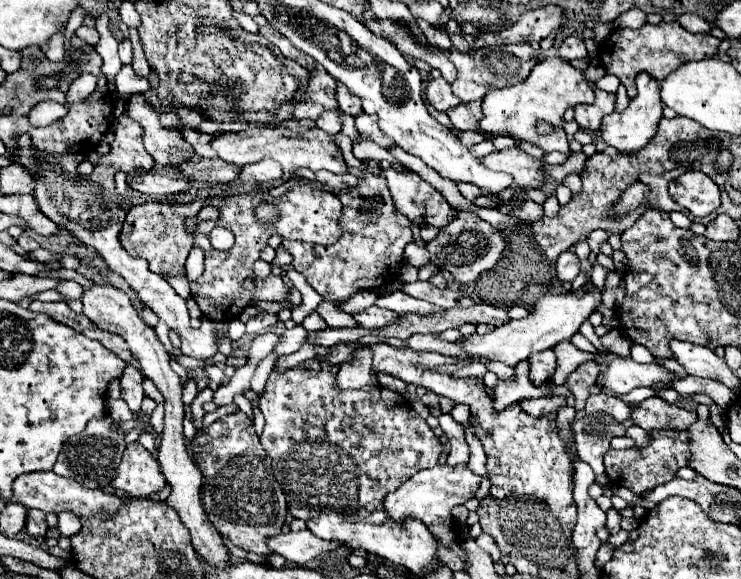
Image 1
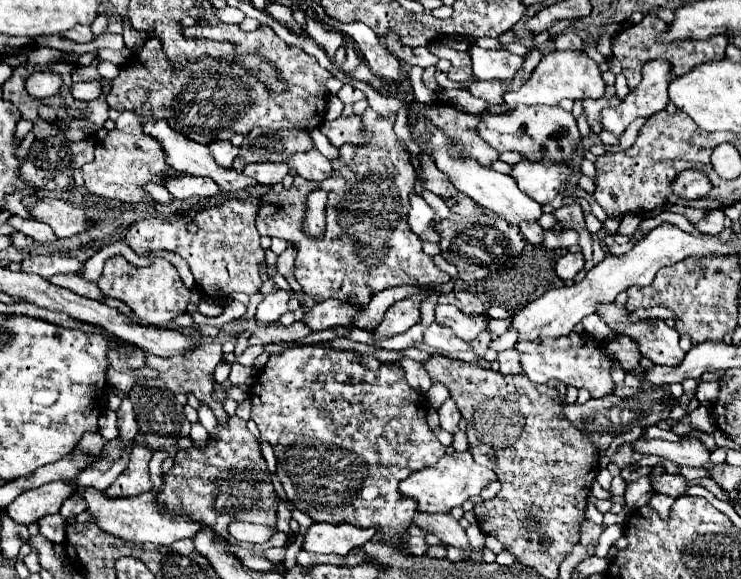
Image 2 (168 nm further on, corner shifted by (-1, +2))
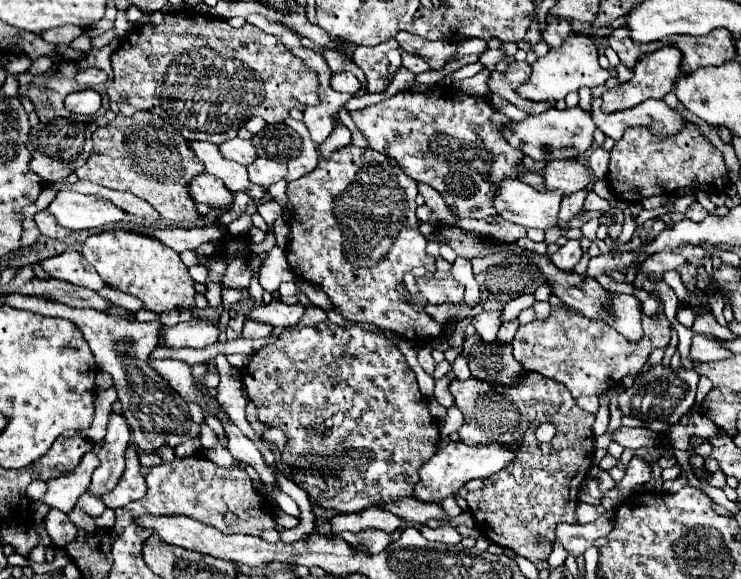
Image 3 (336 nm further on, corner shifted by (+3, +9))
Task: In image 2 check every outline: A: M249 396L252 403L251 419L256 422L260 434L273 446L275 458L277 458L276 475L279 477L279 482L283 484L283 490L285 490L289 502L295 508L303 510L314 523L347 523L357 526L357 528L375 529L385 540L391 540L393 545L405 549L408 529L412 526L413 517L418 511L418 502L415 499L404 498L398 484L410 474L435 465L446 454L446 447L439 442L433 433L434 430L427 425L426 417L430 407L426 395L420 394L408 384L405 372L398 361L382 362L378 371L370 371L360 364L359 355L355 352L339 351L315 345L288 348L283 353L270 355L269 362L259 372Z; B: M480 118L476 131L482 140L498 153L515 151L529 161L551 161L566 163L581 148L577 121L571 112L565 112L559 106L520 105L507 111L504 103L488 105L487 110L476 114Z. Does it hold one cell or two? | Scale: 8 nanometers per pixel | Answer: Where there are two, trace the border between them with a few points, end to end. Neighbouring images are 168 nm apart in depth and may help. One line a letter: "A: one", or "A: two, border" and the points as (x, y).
A: one
B: one

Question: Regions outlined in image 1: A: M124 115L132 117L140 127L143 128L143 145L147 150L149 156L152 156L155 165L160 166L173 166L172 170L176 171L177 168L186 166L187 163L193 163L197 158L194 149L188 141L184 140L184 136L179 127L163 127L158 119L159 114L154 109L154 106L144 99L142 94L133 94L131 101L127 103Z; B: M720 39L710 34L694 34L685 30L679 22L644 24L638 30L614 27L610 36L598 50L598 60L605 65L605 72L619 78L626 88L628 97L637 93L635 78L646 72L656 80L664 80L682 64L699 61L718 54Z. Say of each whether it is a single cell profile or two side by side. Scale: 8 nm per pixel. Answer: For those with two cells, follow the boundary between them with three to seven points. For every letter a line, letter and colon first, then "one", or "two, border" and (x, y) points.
A: one
B: one

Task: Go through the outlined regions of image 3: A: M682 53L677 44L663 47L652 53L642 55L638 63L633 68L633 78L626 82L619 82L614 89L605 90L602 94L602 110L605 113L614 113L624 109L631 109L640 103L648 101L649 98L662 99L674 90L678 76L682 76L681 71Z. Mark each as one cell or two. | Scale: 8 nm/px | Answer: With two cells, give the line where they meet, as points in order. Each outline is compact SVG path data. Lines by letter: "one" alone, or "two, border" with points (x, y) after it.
A: one

